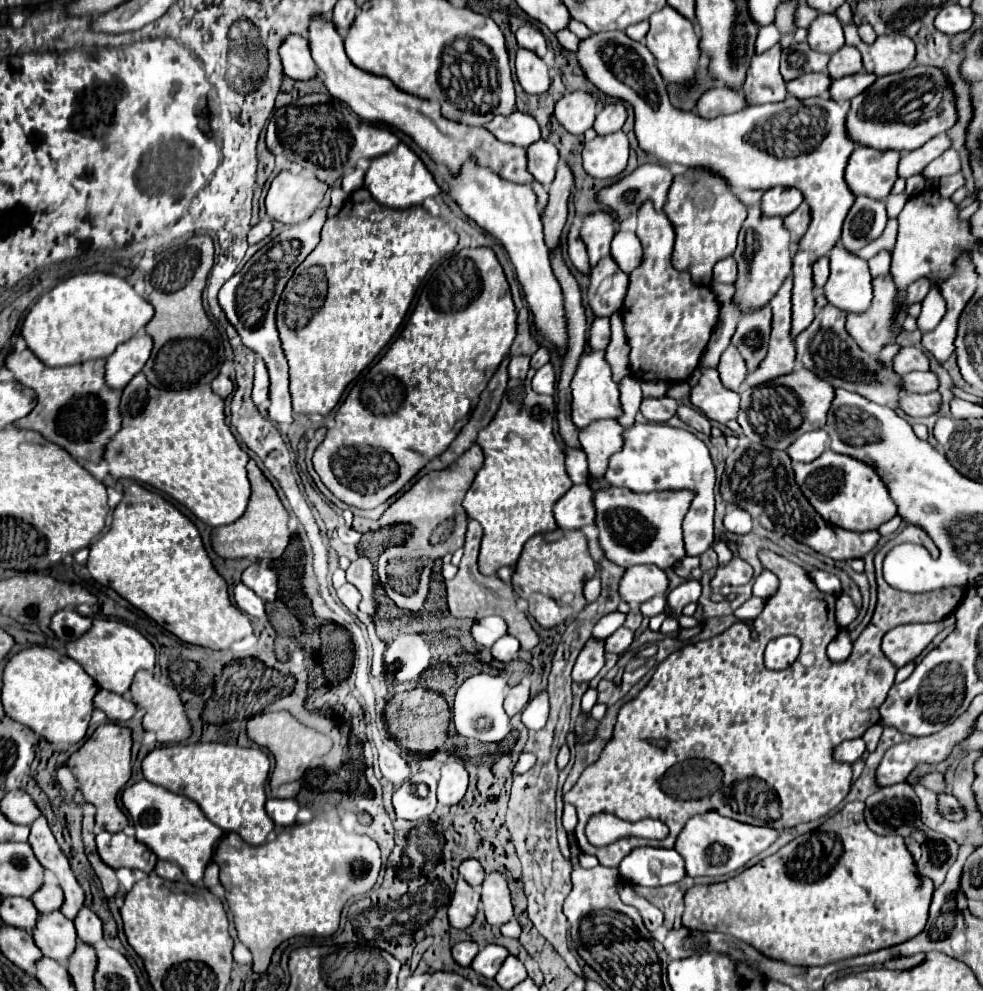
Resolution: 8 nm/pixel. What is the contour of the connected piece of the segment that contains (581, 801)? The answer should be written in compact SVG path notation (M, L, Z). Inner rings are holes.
M905 526L893 540L889 540L875 554L875 576L877 576L877 598L879 598L877 608L869 626L855 640L851 656L841 664L831 662L825 654L827 644L839 632L839 626L835 624L835 614L833 614L833 602L837 598L833 594L819 592L813 580L797 564L773 552L759 552L763 566L773 570L781 582L779 590L767 600L765 610L755 620L755 630L759 632L759 638L753 640L745 624L735 624L719 636L713 636L709 640L701 640L695 644L685 644L683 648L669 654L655 668L653 678L639 692L639 696L621 708L613 738L601 752L601 758L595 764L587 766L585 772L575 782L575 786L567 794L563 794L563 802L573 804L579 816L579 822L575 828L575 838L579 848L585 854L597 856L601 866L617 868L621 858L629 854L631 848L637 848L637 846L673 848L675 838L681 832L683 824L691 816L703 814L707 810L715 810L721 816L727 816L739 822L783 830L783 828L797 826L801 822L827 816L835 806L839 806L839 802L847 796L851 786L851 766L835 764L835 760L831 758L831 752L843 740L861 738L869 726L879 722L879 706L885 702L887 692L895 682L897 668L891 666L889 658L881 652L881 638L885 636L885 632L889 632L899 624L943 620L947 614L951 614L957 608L963 596L963 590L953 590L953 588L943 588L943 590L913 596L913 594L893 590L889 584L885 584L881 576L881 562L893 546L903 542L921 544L927 548L933 558L939 556L937 546L919 526ZM783 634L797 636L801 640L803 654L813 652L815 656L813 666L803 666L799 660L795 660L787 670L765 668L763 650L767 642ZM649 738L669 738L669 748L649 746ZM689 776L699 780L699 786L695 786L695 790L689 790L691 786L687 786L687 782L691 782ZM595 812L611 812L617 818L627 822L637 822L643 818L661 820L663 824L669 826L669 836L661 842L645 840L637 836L625 836L615 840L613 844L597 848L589 844L589 840L585 838L585 824L589 816L593 816Z

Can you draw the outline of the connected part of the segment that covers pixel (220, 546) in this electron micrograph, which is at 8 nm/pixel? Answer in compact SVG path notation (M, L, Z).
M249 460L247 464L247 476L251 482L251 498L247 504L245 514L241 516L241 520L215 528L215 536L211 534L211 544L213 550L221 556L221 558L267 558L267 560L277 560L291 538L291 532L287 528L287 520L289 514L283 508L275 488L271 486L271 482L263 476L263 472L257 468L255 460Z

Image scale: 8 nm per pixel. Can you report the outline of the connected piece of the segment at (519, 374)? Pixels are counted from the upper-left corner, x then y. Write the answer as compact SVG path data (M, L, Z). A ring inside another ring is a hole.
M513 358L507 368L509 378L525 378L527 370L529 370L529 358Z

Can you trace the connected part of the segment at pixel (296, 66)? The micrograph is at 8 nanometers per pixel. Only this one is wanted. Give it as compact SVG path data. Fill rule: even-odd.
M289 36L281 48L281 62L283 62L283 72L285 76L293 80L309 80L315 78L317 68L313 64L313 58L309 54L309 40L303 36Z

